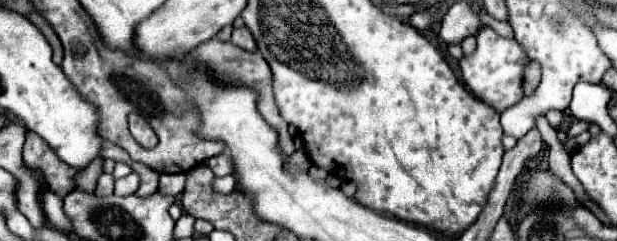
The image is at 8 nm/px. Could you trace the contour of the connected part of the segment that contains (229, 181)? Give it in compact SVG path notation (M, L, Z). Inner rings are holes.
M223 176L223 178L215 178L213 180L213 190L219 194L229 194L237 188L237 182L233 176Z

